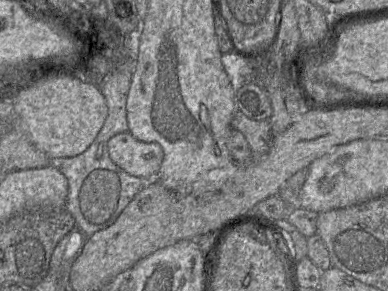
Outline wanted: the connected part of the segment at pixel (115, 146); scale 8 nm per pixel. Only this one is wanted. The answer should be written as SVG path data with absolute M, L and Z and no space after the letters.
M129 132L114 135L108 141L108 152L116 165L143 180L156 178L164 156L158 143L139 141Z

